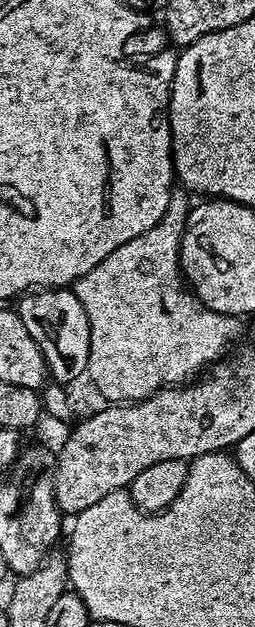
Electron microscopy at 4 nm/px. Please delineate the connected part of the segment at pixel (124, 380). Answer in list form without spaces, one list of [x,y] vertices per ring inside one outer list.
[[[173,190],[170,205],[154,229],[146,229],[142,237],[134,237],[134,241],[118,245],[114,253],[98,261],[90,273],[74,284],[78,301],[82,301],[82,309],[86,309],[86,321],[90,321],[90,353],[86,375],[92,378],[97,393],[109,404],[120,405],[125,401],[148,399],[161,387],[179,387],[195,380],[233,346],[237,320],[231,315],[212,311],[185,287],[186,280],[180,270],[180,238],[184,236],[184,222],[190,210],[188,199],[189,192]]]

